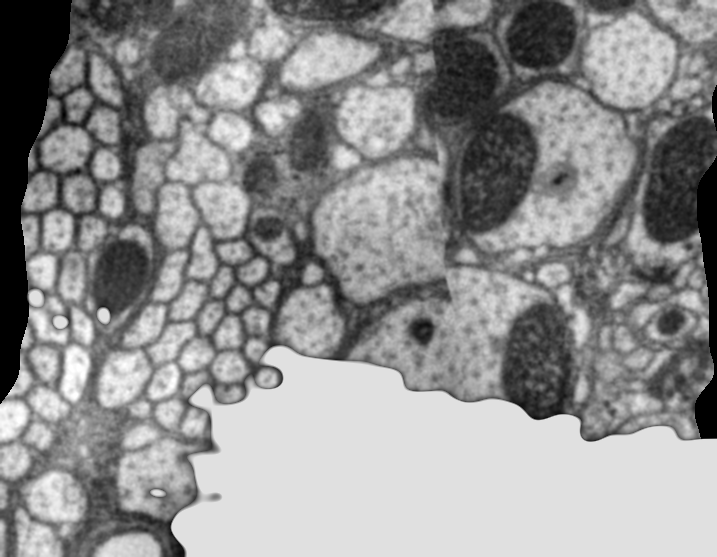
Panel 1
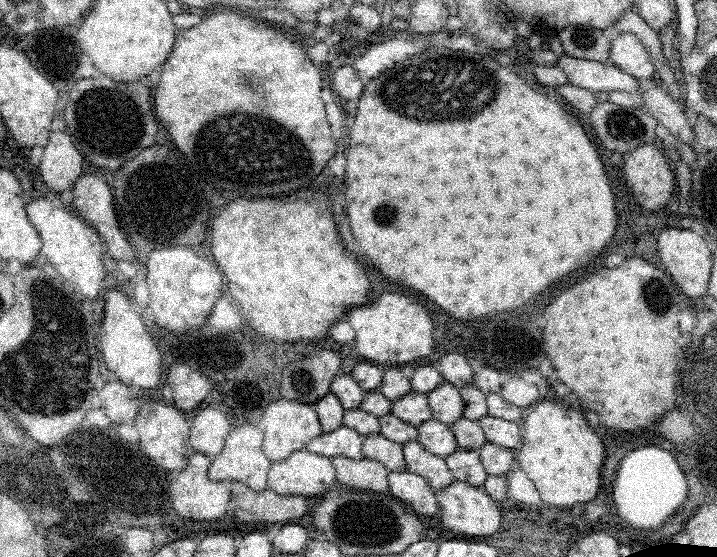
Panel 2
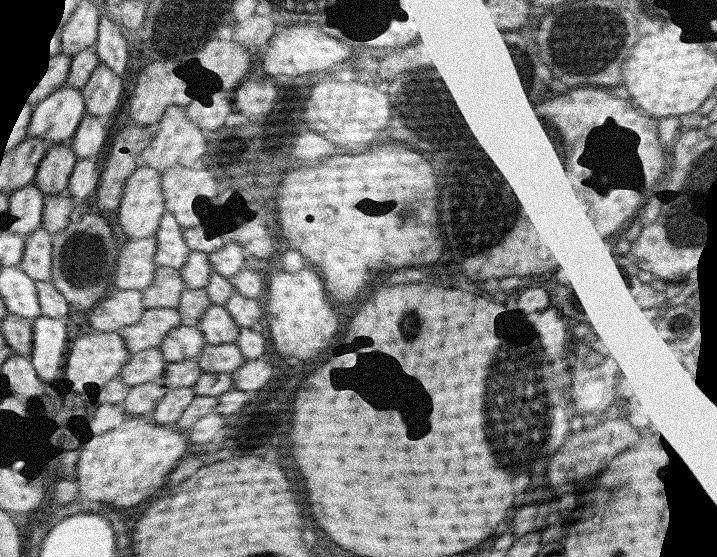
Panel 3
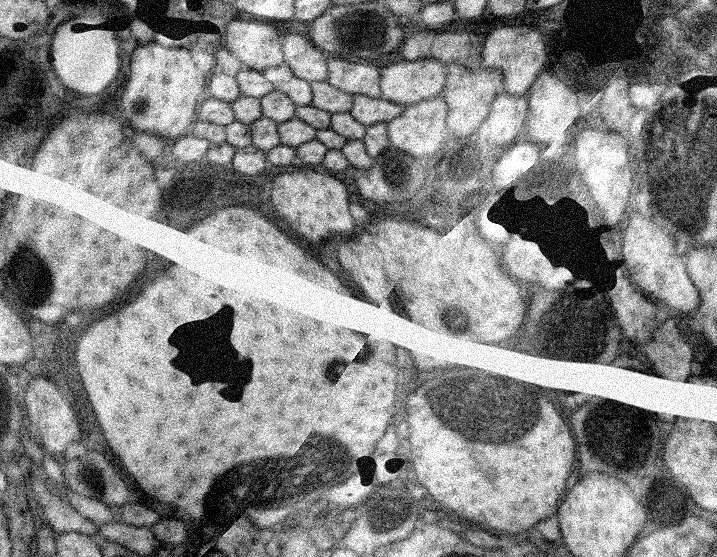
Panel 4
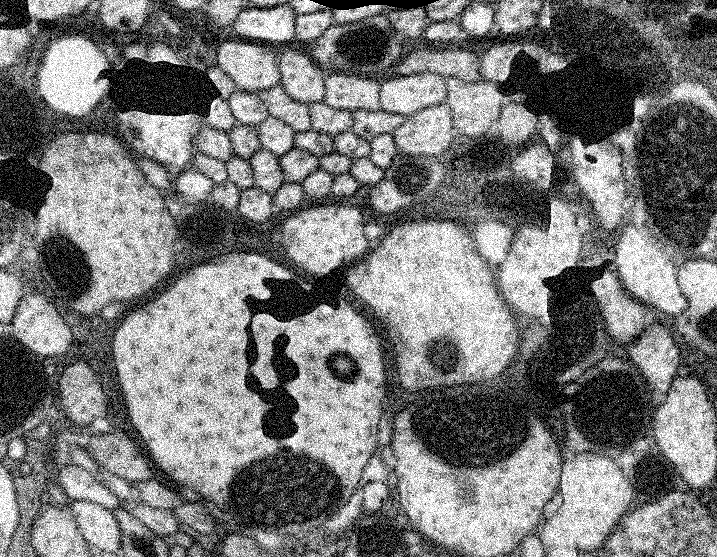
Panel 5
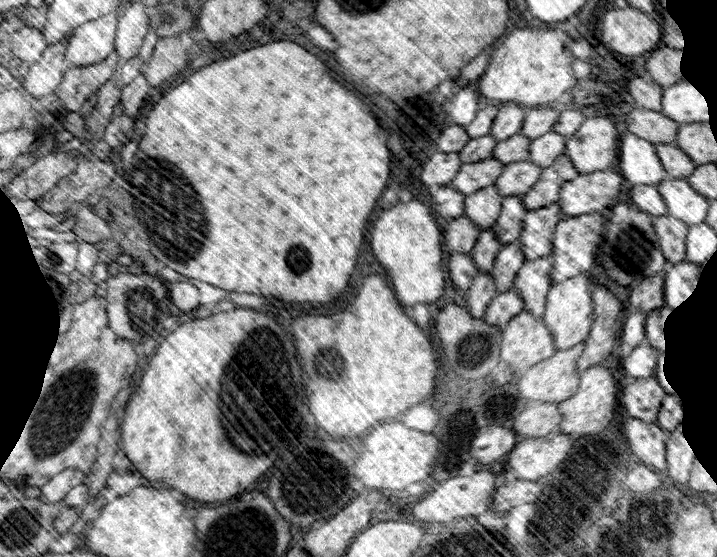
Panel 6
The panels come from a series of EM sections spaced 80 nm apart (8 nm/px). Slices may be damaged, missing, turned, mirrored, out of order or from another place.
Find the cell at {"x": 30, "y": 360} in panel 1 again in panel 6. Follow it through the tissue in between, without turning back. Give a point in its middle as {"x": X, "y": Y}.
{"x": 677, "y": 165}

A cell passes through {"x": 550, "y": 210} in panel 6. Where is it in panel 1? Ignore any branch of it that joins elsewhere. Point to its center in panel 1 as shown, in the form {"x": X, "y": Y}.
{"x": 195, "y": 293}

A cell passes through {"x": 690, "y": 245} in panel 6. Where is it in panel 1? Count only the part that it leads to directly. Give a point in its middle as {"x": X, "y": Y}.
{"x": 43, "y": 270}

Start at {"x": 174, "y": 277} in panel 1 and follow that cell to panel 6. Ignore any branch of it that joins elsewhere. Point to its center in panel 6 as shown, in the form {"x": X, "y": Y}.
{"x": 576, "y": 237}

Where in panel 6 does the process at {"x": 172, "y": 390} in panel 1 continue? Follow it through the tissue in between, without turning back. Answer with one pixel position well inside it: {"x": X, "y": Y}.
{"x": 545, "y": 147}

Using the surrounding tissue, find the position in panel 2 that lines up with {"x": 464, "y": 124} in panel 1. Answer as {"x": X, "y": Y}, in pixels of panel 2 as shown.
{"x": 209, "y": 186}

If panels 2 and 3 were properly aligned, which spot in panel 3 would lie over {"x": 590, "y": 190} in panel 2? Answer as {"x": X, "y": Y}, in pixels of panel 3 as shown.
{"x": 396, "y": 544}

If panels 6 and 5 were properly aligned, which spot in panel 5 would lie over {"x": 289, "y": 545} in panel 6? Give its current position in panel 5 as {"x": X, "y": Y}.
{"x": 621, "y": 355}

